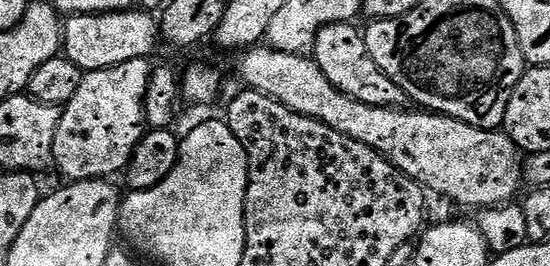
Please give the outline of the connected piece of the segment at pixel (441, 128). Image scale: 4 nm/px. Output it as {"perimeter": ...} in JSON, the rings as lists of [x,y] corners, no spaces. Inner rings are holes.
{"perimeter":[[[249,48],[239,55],[240,78],[243,85],[259,94],[268,94],[274,100],[286,104],[294,112],[318,120],[362,144],[377,150],[386,161],[394,164],[406,176],[423,186],[425,191],[441,194],[460,206],[479,208],[501,207],[511,203],[522,187],[522,154],[508,135],[495,130],[483,130],[448,118],[435,112],[421,112],[416,108],[393,108],[390,106],[367,106],[358,100],[346,97],[326,80],[322,68],[311,57],[302,54],[287,54],[271,48]]]}

